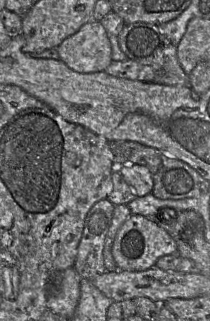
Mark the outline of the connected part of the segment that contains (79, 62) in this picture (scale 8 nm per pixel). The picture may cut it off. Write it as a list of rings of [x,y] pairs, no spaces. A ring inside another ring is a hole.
[[[94,19],[63,40],[56,50],[59,60],[78,73],[102,72],[112,62],[108,33]]]

